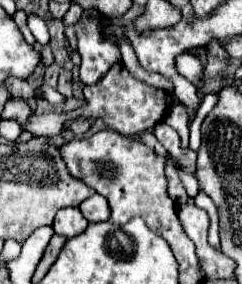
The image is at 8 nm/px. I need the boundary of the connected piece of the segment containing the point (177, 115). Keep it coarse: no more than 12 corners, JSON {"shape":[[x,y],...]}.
{"shape":[[176,104],[166,122],[180,134],[188,150],[188,112]]}

